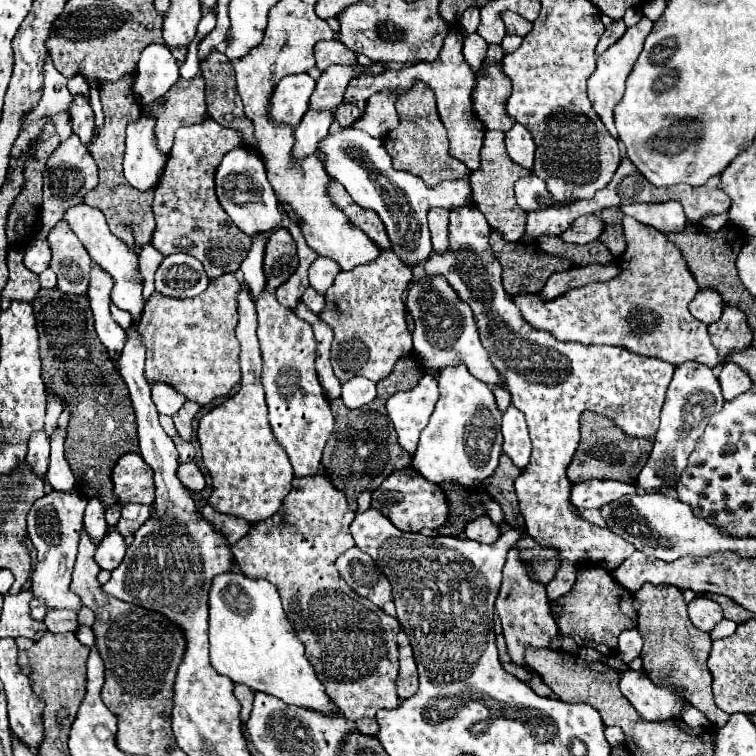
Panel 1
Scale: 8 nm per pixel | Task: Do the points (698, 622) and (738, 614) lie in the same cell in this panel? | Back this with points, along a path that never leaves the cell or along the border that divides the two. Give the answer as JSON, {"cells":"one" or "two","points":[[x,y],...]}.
{"cells":"two","points":[[701,595],[705,598],[717,602],[717,604],[719,604],[719,606],[721,606],[721,608],[723,609],[724,617]]}

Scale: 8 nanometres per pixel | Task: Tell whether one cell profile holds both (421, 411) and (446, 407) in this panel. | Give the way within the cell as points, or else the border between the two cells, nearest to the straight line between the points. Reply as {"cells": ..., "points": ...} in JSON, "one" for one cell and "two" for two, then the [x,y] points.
{"cells":"two","points":[[417,451],[423,430],[427,427],[431,416],[434,414],[435,406],[439,401],[438,379],[440,371]]}

